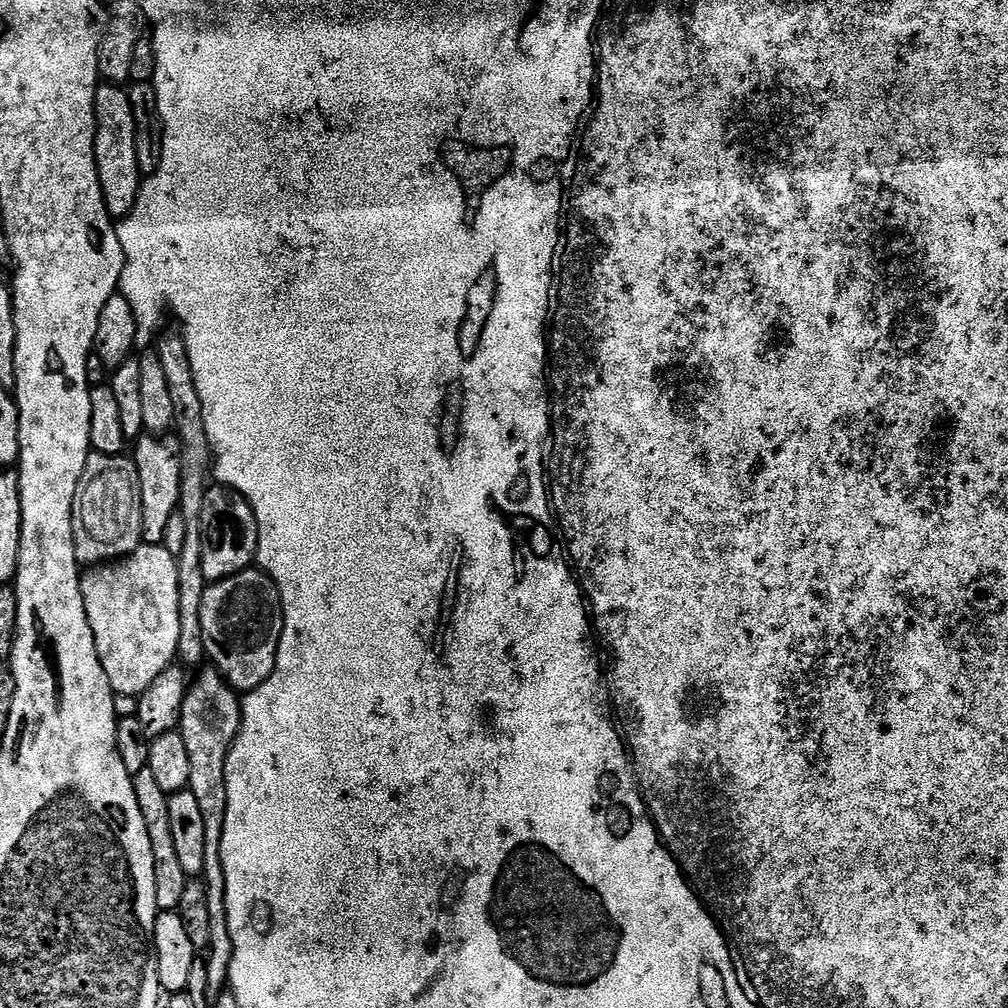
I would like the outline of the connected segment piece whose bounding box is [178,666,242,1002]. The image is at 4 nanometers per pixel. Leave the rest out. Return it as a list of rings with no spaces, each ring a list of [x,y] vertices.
[[[215,667],[203,669],[200,677],[188,685],[188,693],[182,702],[182,718],[178,731],[186,738],[186,750],[190,750],[190,782],[188,788],[198,798],[202,818],[206,821],[206,866],[202,879],[208,885],[210,902],[210,947],[206,952],[206,978],[208,998],[215,1002],[229,987],[228,967],[232,961],[232,939],[226,918],[226,878],[222,870],[222,834],[228,809],[226,794],[226,762],[228,751],[240,733],[242,700],[235,688],[216,671]]]

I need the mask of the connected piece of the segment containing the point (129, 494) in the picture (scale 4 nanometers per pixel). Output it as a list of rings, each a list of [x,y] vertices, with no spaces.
[[[96,452],[89,455],[80,479],[80,491],[76,494],[76,507],[72,517],[72,533],[76,543],[76,562],[81,566],[95,566],[129,556],[140,547],[144,539],[142,530],[142,490],[138,478],[138,466],[131,455],[111,456]]]

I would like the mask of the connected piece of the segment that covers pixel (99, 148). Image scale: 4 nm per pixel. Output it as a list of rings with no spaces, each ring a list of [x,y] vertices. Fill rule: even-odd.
[[[104,82],[96,89],[96,165],[100,175],[100,185],[108,212],[113,218],[123,218],[130,214],[134,202],[140,198],[142,173],[138,166],[138,146],[136,145],[136,123],[134,110],[130,106],[127,91],[116,82]]]

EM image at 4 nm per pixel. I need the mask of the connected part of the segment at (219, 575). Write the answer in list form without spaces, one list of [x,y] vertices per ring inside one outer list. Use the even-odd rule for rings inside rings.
[[[227,486],[209,487],[204,503],[204,549],[202,574],[205,581],[225,580],[253,567],[258,550],[258,522],[241,492]]]

